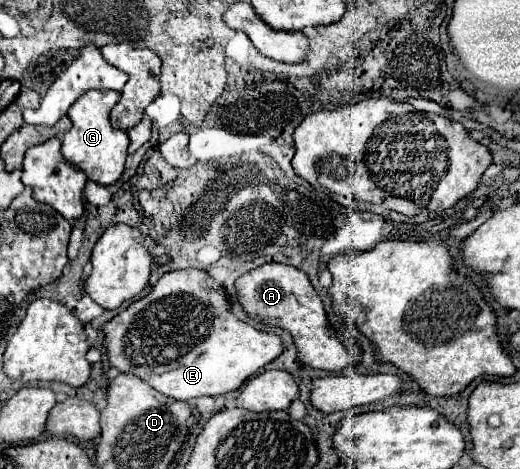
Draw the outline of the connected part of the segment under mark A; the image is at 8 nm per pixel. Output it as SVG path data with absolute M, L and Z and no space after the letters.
M264 264L236 280L238 300L250 318L262 320L270 326L280 326L294 336L300 360L318 370L342 372L350 364L356 365L361 360L362 350L355 348L349 352L342 338L338 338L328 322L322 298L310 284L308 276L288 264Z

